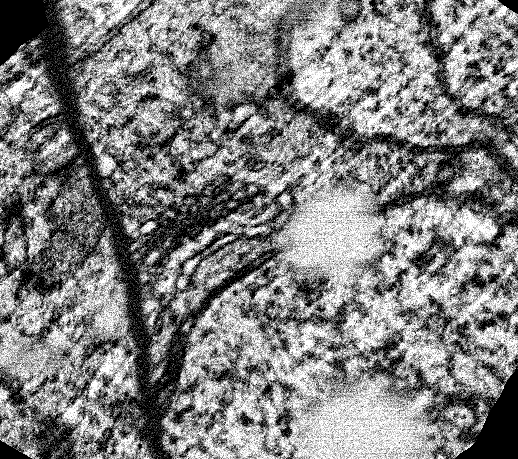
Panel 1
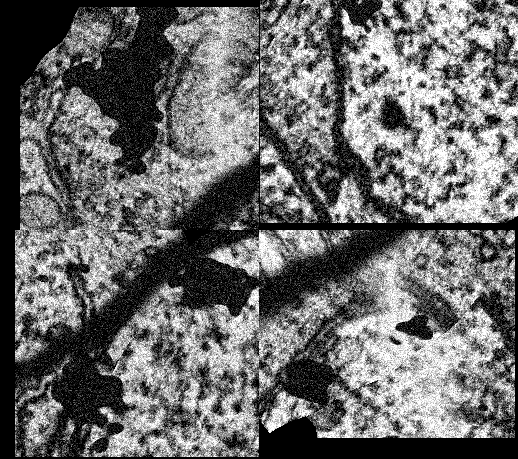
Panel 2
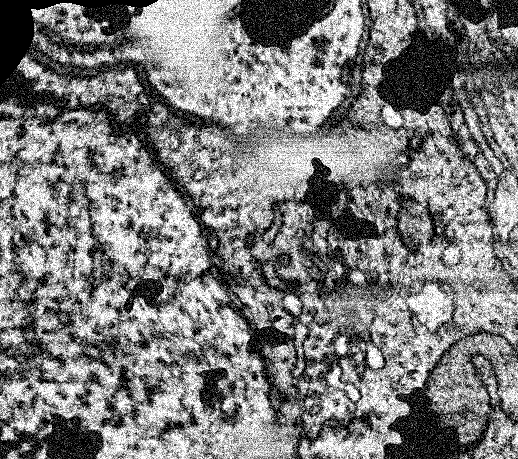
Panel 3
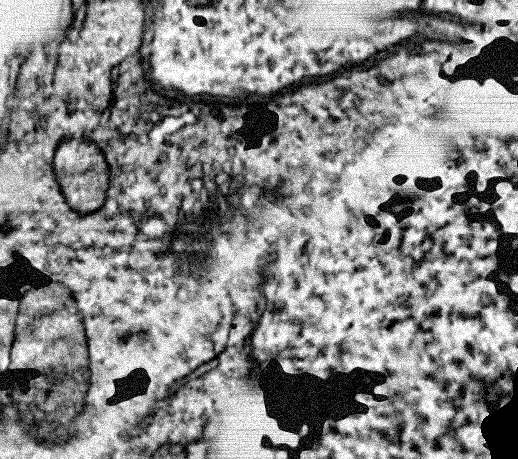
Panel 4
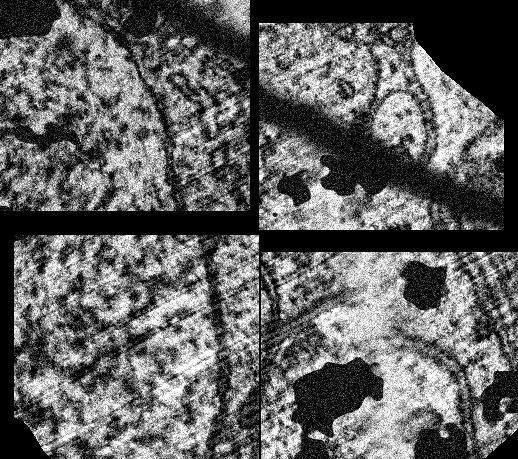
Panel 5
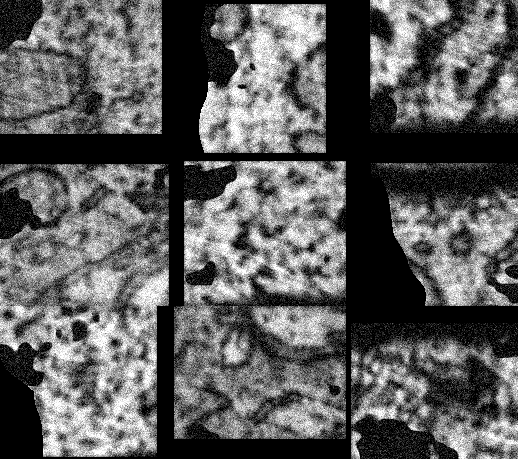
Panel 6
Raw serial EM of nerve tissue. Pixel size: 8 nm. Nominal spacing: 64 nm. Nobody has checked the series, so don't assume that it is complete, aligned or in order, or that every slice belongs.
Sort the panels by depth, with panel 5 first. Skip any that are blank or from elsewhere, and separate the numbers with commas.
5, 3, 1, 2, 6, 4

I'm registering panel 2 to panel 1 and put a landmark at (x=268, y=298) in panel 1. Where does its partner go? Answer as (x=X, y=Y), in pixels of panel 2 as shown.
(x=120, y=416)

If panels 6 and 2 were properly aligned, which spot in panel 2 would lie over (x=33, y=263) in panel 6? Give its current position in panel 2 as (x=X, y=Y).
(x=101, y=222)

